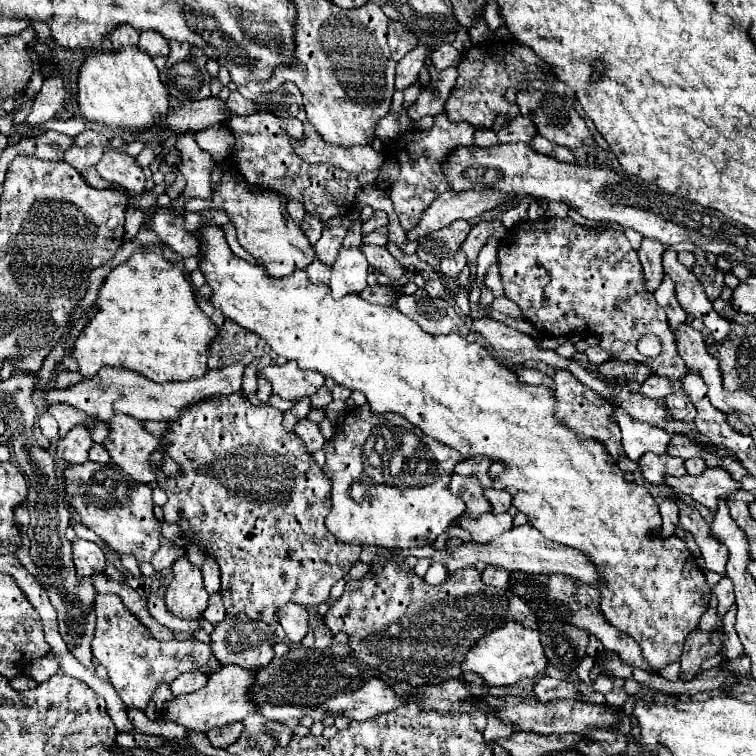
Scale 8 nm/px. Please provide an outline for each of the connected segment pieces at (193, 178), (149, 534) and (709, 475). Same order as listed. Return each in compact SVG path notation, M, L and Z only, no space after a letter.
M188 133L184 137L178 137L176 139L176 147L178 147L178 153L180 153L180 163L178 163L178 171L186 177L186 189L184 193L172 201L174 205L174 213L176 215L184 215L184 203L192 197L200 197L200 199L206 199L210 201L210 173L212 173L212 167L214 167L214 161L212 157L202 151L196 141L194 141L194 133Z
M86 461L84 465L68 465L64 469L64 477L70 513L76 521L92 529L116 553L134 555L138 561L152 559L162 545L162 535L160 523L152 513L154 503L150 485L134 483L118 465L100 465L94 461Z
M722 467L706 469L696 477L666 477L666 485L676 493L690 495L696 503L708 507L710 511L716 511L720 499L728 499L734 491L740 489L740 483L732 479L732 475Z

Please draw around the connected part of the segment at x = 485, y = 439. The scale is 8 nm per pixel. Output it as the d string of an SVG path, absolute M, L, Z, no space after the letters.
M202 227L198 231L198 237L202 241L202 253L200 253L200 269L204 271L206 275L206 283L212 287L212 305L216 309L220 309L224 313L224 317L232 319L234 323L242 325L244 329L256 333L258 337L262 337L268 345L272 345L270 349L276 351L278 355L286 357L288 361L294 359L302 369L314 369L314 371L320 371L324 373L326 377L332 377L336 383L352 389L352 391L360 391L364 393L368 405L370 405L370 411L372 413L398 413L402 415L404 419L408 419L414 427L422 429L426 435L438 439L440 443L460 451L460 455L464 459L470 459L470 457L476 457L476 455L486 455L490 461L498 461L504 465L504 471L498 473L494 477L494 483L492 487L494 489L504 489L512 495L512 505L524 513L528 517L528 523L532 527L536 527L546 539L554 541L554 543L562 543L566 547L574 547L578 551L582 551L590 561L592 565L598 569L598 575L600 575L600 601L598 601L598 607L600 611L604 613L604 619L616 627L618 631L622 633L628 633L630 637L636 639L636 643L642 647L642 653L646 657L646 661L650 661L652 667L656 669L662 669L666 667L668 663L674 663L680 659L680 653L682 653L682 645L688 637L690 631L694 631L698 627L698 621L700 617L708 611L708 599L710 599L710 585L706 583L706 577L702 573L702 569L696 565L686 541L682 541L680 537L668 537L668 539L662 539L658 537L658 521L660 521L660 515L658 515L658 503L656 499L652 497L652 493L648 491L648 487L644 485L636 485L636 483L628 483L624 479L624 473L618 469L616 463L610 463L610 457L604 449L604 445L594 439L594 437L586 437L586 435L578 435L574 433L568 425L564 425L560 419L554 417L554 393L550 393L548 387L544 385L526 385L522 381L518 381L518 375L516 371L504 367L484 345L480 343L468 343L462 335L458 333L450 333L450 335L428 335L426 331L420 329L420 325L412 323L406 315L402 315L396 307L388 309L388 307L380 307L380 305L372 305L368 301L364 301L362 297L358 297L356 293L350 293L342 299L332 299L330 295L330 289L328 285L314 285L310 283L310 279L306 277L306 271L300 269L296 273L292 273L292 277L282 277L280 281L272 281L272 277L268 277L268 273L264 273L264 269L260 269L260 265L250 265L246 263L244 259L236 257L226 239L224 239L224 231L220 227Z

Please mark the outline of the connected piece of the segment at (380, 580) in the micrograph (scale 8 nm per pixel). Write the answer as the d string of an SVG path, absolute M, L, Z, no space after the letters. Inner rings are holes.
M390 561L374 577L366 575L360 581L346 581L342 597L330 607L324 623L332 633L344 631L350 637L348 645L358 663L372 667L388 679L406 681L414 687L420 687L428 683L440 683L448 677L460 677L460 657L464 657L464 649L468 649L468 645L472 645L476 637L492 629L492 625L502 625L508 621L522 623L522 619L531 614L528 603L530 602L521 597L514 597L506 589L484 585L480 581L480 573L474 567L460 569L448 575L444 585L432 587L422 577L414 575L412 571L404 573L394 565L394 561Z

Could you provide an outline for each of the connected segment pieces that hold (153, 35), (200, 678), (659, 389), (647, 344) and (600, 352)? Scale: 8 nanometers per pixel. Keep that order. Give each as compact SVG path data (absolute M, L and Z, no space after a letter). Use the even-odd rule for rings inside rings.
M144 31L140 35L140 43L138 43L140 49L144 49L148 55L156 57L156 55L168 55L168 41L158 33L158 31Z
M182 673L180 677L176 677L176 681L172 681L170 689L174 695L184 695L184 693L194 693L196 689L202 689L206 685L208 677L204 673Z
M652 375L652 377L648 377L648 381L642 383L640 393L642 393L644 397L650 397L650 399L664 399L666 395L678 391L680 387L682 387L682 381L678 381L678 379Z
M645 334L639 339L639 352L646 357L657 357L661 349L660 340L654 334Z
M596 345L596 347L588 347L588 349L584 351L584 355L588 357L588 361L590 361L592 365L602 365L604 361L610 361L610 359L612 359L610 353L606 353L604 349L600 349L600 345Z

